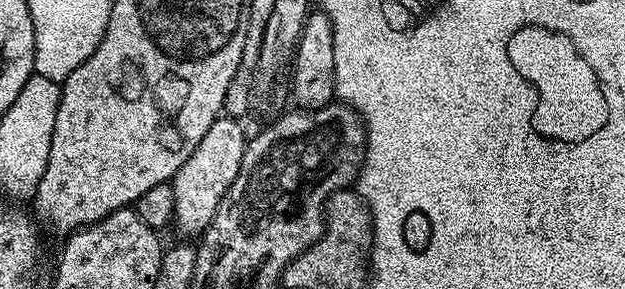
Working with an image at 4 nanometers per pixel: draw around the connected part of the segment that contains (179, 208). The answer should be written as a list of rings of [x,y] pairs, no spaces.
[[[219,116],[199,142],[199,147],[188,157],[186,164],[179,168],[179,172],[173,178],[172,194],[176,200],[173,224],[181,233],[187,236],[204,233],[214,218],[227,188],[238,175],[247,145],[247,134],[244,134],[241,125],[243,124],[238,119]]]

